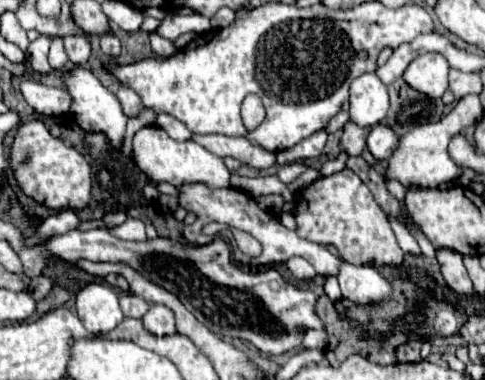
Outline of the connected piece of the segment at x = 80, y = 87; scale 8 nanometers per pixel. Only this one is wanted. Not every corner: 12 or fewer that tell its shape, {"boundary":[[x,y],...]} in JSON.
{"boundary":[[84,67],[66,71],[70,113],[86,133],[120,151],[120,101]]}

